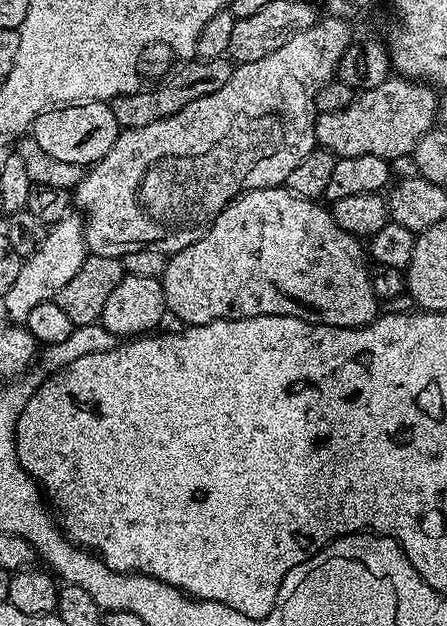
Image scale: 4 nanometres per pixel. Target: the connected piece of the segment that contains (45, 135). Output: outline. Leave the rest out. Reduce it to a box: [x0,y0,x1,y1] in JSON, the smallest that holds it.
[30,100,121,166]

